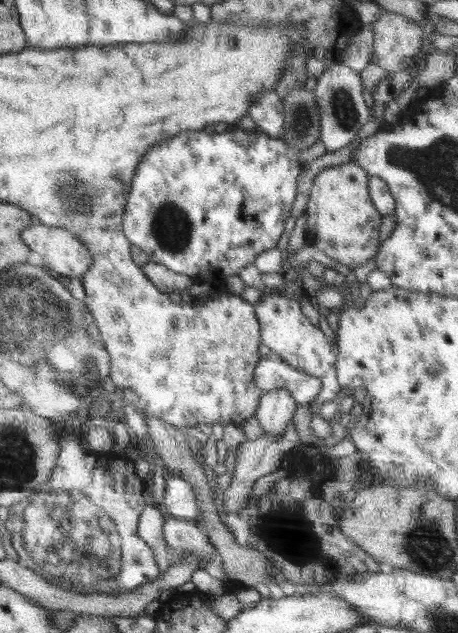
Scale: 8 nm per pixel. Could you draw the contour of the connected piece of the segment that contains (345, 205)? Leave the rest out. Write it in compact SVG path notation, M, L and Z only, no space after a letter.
M354 161L322 169L315 175L304 213L307 219L305 243L352 270L375 260L381 244L378 231L382 216L371 200L369 179L367 171Z

